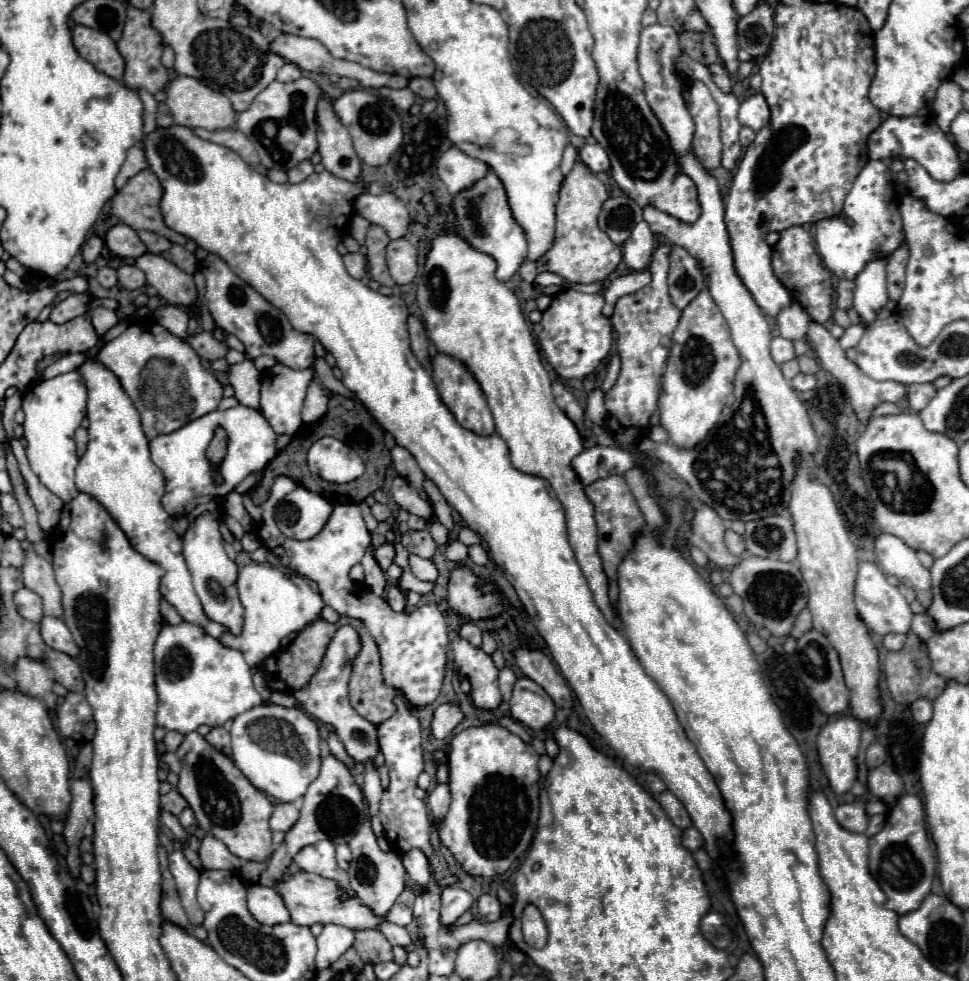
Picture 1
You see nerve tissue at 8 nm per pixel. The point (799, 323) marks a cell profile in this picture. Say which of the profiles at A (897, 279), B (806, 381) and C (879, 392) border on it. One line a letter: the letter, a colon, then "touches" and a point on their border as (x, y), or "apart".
A: apart
B: apart
C: touches (807, 330)

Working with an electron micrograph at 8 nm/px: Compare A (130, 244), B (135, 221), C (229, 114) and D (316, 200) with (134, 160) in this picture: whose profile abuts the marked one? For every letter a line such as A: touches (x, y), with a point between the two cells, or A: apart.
A: apart
B: touches (131, 177)
C: apart
D: touches (145, 155)

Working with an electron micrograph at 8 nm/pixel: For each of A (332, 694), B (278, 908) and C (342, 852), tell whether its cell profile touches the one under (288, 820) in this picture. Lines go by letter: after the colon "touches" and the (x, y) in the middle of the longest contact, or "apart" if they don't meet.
A: apart
B: apart
C: apart

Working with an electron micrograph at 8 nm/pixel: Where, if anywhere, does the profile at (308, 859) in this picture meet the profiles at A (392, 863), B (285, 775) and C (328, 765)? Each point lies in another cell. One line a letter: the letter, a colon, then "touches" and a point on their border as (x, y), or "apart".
A: touches (348, 880)
B: apart
C: touches (313, 843)

